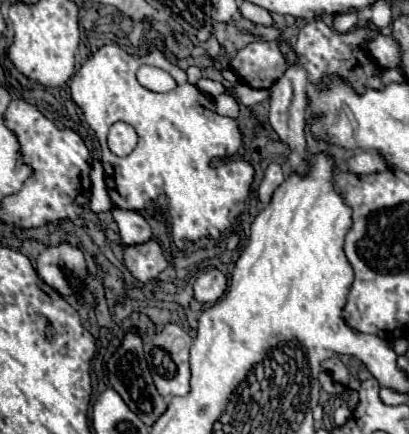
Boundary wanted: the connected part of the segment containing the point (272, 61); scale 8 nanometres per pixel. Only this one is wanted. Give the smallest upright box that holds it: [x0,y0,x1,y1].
[230,42,288,88]

